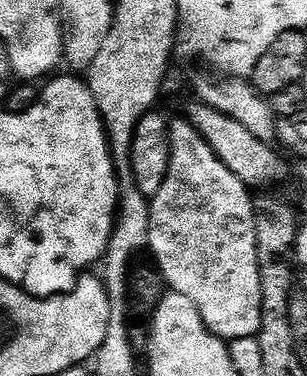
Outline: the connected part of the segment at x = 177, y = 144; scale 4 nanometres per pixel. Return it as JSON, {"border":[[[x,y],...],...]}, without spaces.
{"border":[[[179,117],[179,120],[172,122],[169,127],[169,137],[170,137],[170,166],[169,166],[169,183],[170,187],[169,190],[166,192],[165,198],[162,200],[163,208],[156,210],[153,215],[153,222],[151,224],[150,228],[150,238],[153,240],[153,246],[155,245],[155,259],[157,262],[159,262],[159,267],[161,270],[163,270],[163,275],[161,274],[161,279],[164,284],[167,283],[172,292],[174,294],[180,295],[181,297],[189,297],[189,301],[193,301],[193,305],[197,305],[197,309],[199,310],[199,315],[203,318],[203,323],[205,326],[214,333],[218,339],[222,339],[224,341],[230,341],[232,339],[249,339],[255,336],[258,336],[259,334],[259,327],[262,325],[262,303],[263,303],[263,295],[262,295],[262,269],[260,267],[260,261],[259,261],[259,251],[258,251],[258,225],[254,225],[251,227],[251,215],[256,211],[256,207],[247,207],[247,196],[249,195],[243,195],[243,188],[245,187],[245,184],[242,187],[239,187],[239,183],[235,183],[235,179],[231,179],[231,170],[229,170],[228,167],[224,165],[224,163],[217,157],[217,153],[214,149],[211,148],[208,143],[206,143],[205,140],[201,137],[201,133],[197,133],[197,129],[194,127],[192,123],[187,122],[186,118]]]}

